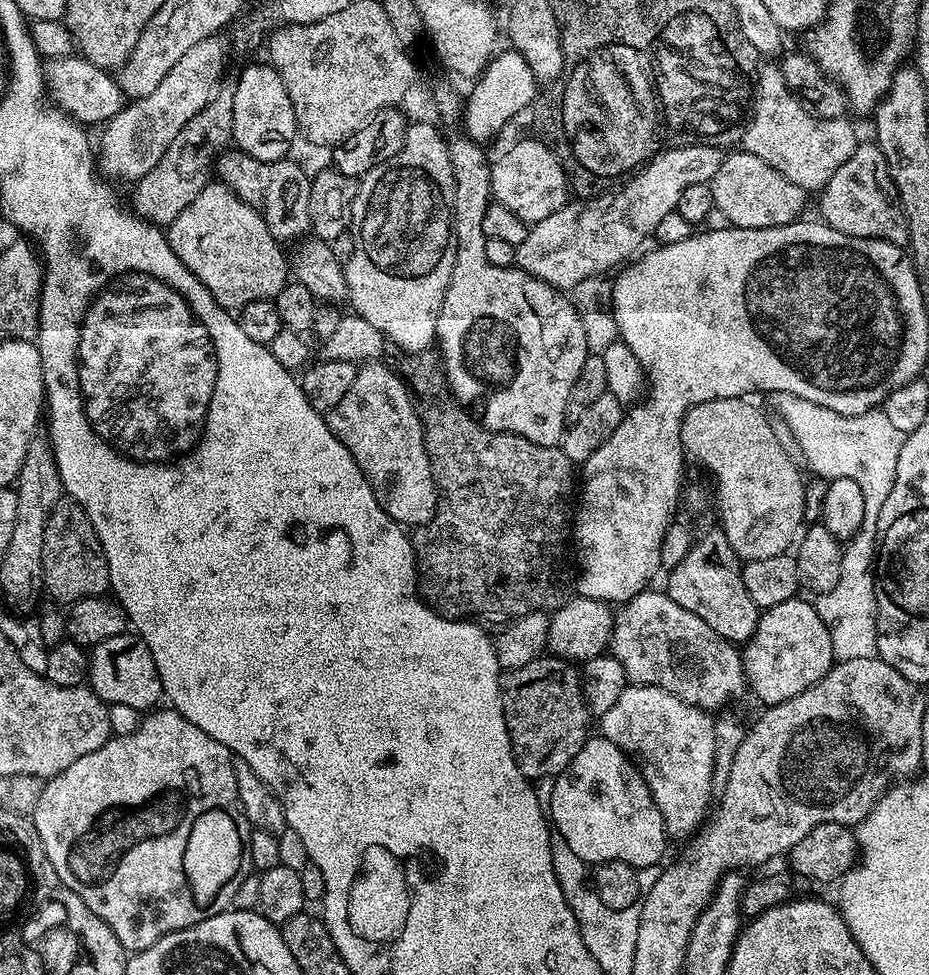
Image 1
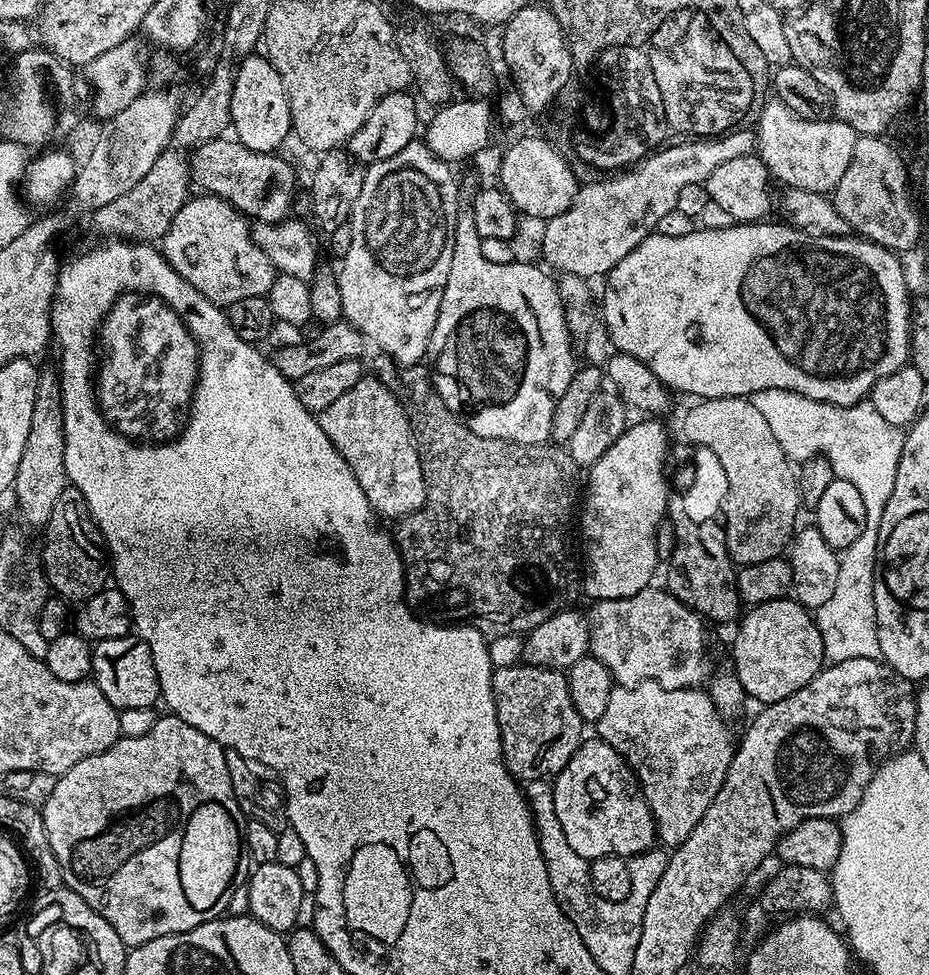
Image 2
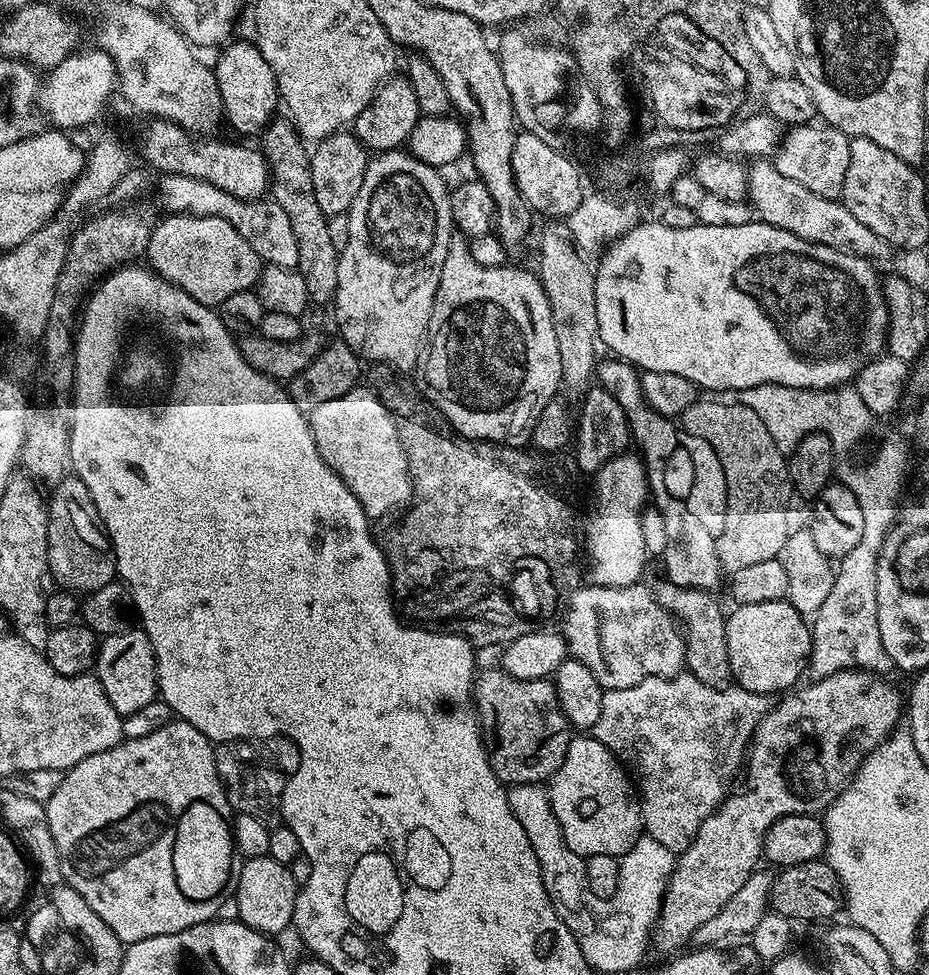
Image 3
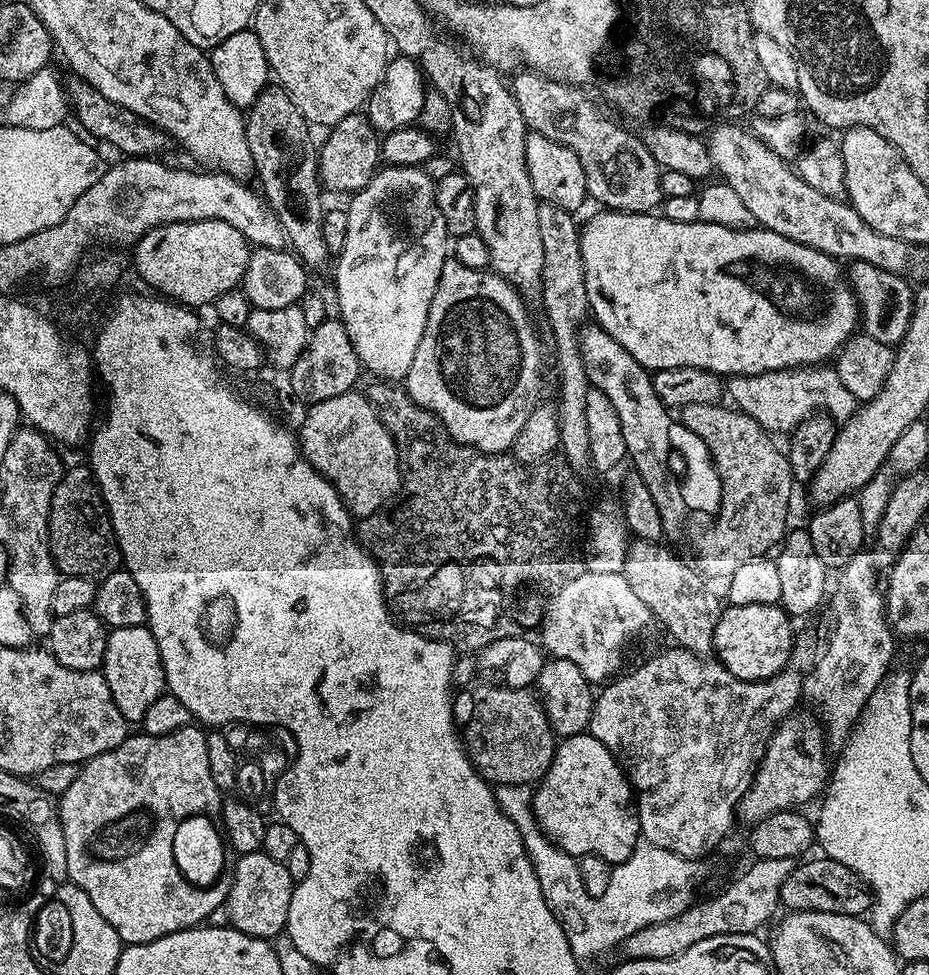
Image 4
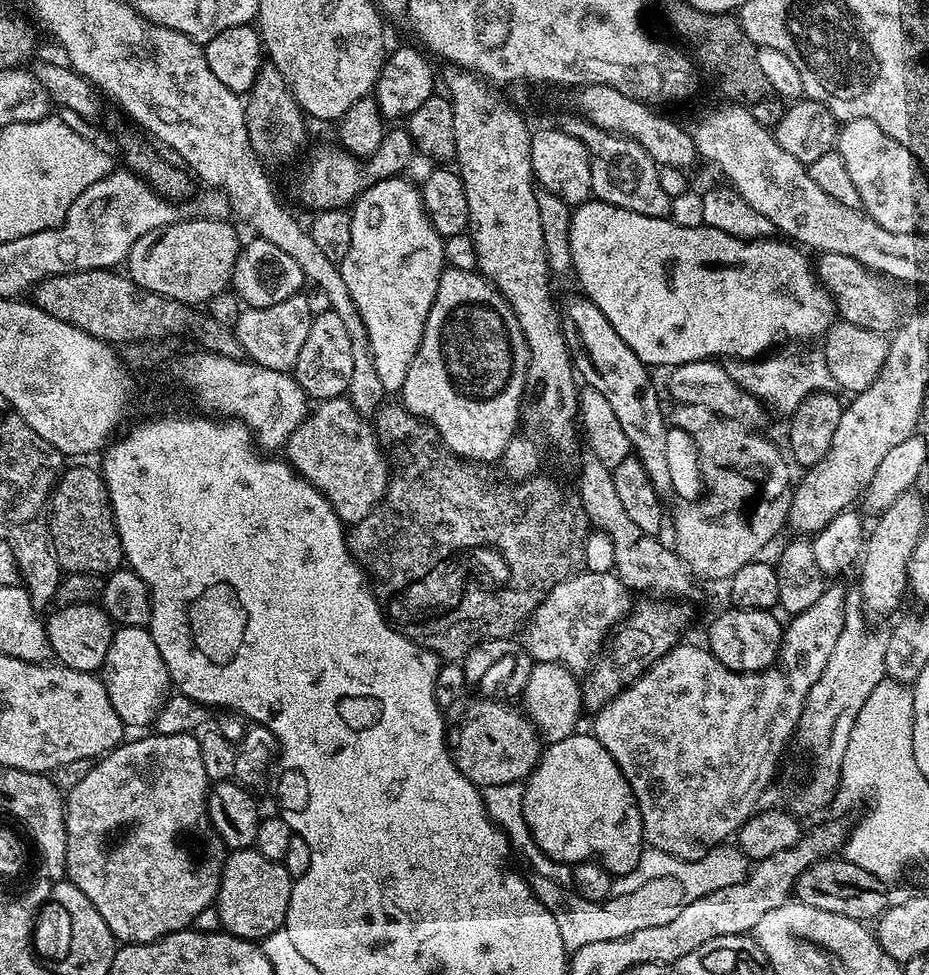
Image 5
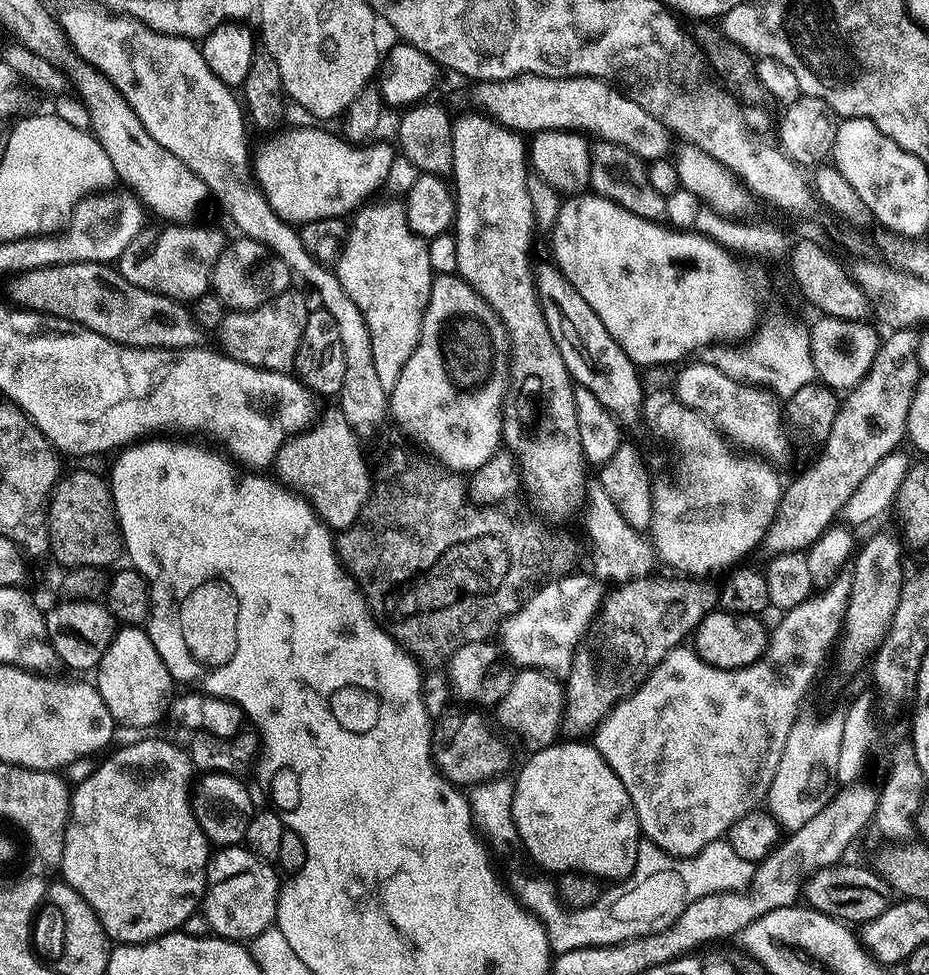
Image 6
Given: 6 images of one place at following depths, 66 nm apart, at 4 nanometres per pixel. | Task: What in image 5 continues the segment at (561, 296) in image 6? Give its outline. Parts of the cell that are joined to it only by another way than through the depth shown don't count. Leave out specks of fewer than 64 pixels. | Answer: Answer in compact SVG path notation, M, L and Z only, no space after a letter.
M579 299L570 301L564 310L562 308L559 317L560 333L564 335L577 377L609 400L618 423L622 425L622 430L626 430L626 438L630 438L632 452L640 459L642 466L646 466L650 479L654 479L654 458L668 458L670 474L674 478L674 493L695 497L695 492L702 488L698 453L695 447L690 446L689 437L679 430L673 431L665 413L664 416L660 413L660 400L648 377L649 365L644 364L638 354L634 354L634 350L622 342L622 338L618 338L618 330L610 326L606 314L602 314L592 300Z

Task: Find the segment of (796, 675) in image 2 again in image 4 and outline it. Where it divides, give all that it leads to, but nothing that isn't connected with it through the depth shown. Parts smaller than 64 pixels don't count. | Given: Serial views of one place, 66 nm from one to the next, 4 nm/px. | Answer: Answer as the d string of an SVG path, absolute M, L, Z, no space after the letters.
M728 604L718 618L714 632L714 656L723 664L734 678L743 680L769 680L771 676L788 667L792 657L793 617L789 616L779 604L762 606L738 606Z

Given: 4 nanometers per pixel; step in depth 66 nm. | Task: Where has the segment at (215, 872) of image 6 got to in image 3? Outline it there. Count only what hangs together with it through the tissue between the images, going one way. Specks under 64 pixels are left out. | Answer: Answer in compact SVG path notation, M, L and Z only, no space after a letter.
M269 855L247 857L239 865L238 875L234 880L240 923L263 932L269 938L279 937L279 932L292 928L297 891L289 865L278 862Z

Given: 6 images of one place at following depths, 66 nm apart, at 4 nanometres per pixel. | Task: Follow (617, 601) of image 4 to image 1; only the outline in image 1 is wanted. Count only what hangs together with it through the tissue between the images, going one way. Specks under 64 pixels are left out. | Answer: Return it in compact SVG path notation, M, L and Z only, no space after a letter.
M664 590L642 591L615 613L612 621L610 655L618 658L618 662L622 662L632 684L661 688L674 694L679 700L685 700L687 704L694 704L697 708L705 710L722 707L731 696L738 695L746 688L744 661L737 645L714 634L714 630L710 630L710 626L706 626L706 622L702 622L698 614L682 610L682 606L678 606L678 602L669 598L667 591Z

